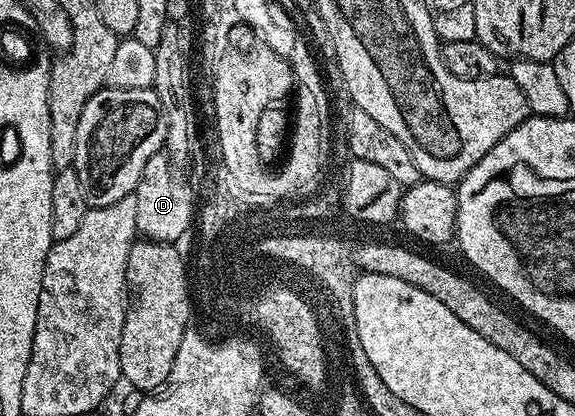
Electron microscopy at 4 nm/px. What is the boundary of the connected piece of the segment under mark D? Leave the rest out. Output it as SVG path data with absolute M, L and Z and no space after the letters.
M164 150L157 151L155 157L143 165L143 174L139 176L135 197L135 225L138 236L154 243L176 244L195 223L195 201L193 191L177 176L178 168L169 160Z

